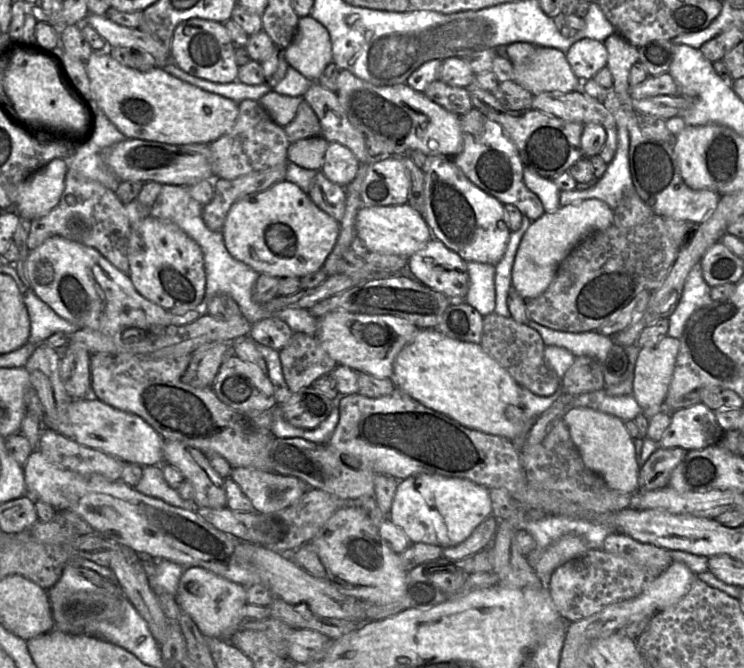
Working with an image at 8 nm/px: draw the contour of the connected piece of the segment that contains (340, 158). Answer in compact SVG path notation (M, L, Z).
M329 142L320 171L331 182L347 186L356 177L360 162L353 152L338 142Z

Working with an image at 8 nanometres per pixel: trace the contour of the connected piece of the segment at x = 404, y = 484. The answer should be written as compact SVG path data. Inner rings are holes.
M419 474L399 481L389 518L412 543L444 548L468 539L491 514L488 488L467 479Z

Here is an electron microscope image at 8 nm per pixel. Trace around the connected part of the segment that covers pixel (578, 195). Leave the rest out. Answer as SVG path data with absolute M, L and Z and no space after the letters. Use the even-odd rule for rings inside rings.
M616 116L614 118L618 130L618 145L616 154L608 164L605 174L589 189L561 191L559 197L561 207L587 199L599 199L614 210L626 194L634 192L629 167L629 130L627 124L621 124Z

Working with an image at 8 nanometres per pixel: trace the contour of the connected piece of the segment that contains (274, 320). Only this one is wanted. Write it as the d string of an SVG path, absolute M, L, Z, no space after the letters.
M276 316L261 319L251 325L250 338L257 344L280 351L293 335L289 325Z

